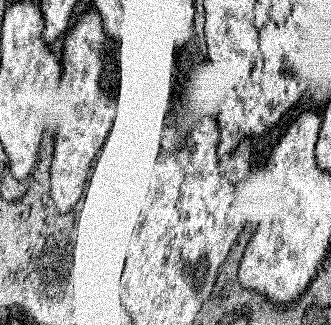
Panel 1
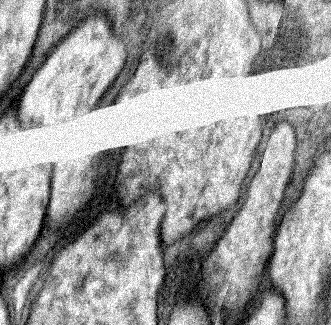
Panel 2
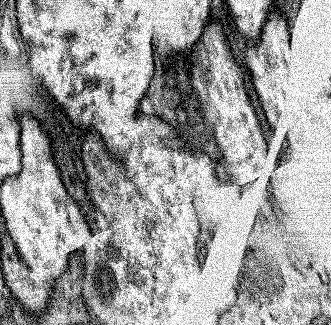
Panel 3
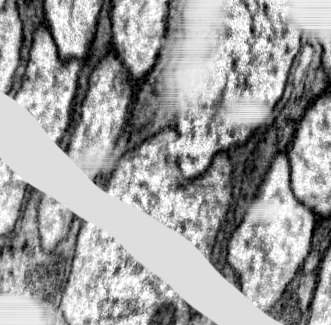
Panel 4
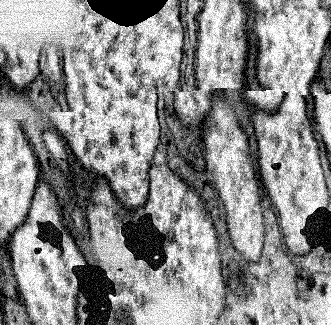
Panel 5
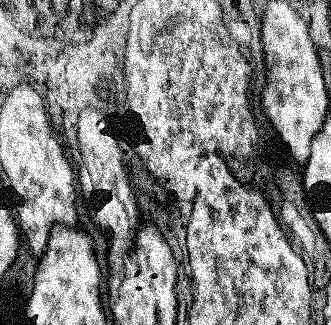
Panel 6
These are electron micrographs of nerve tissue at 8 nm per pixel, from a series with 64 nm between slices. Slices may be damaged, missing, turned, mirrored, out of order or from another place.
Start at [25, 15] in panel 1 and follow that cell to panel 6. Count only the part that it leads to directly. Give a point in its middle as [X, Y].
[43, 191]

